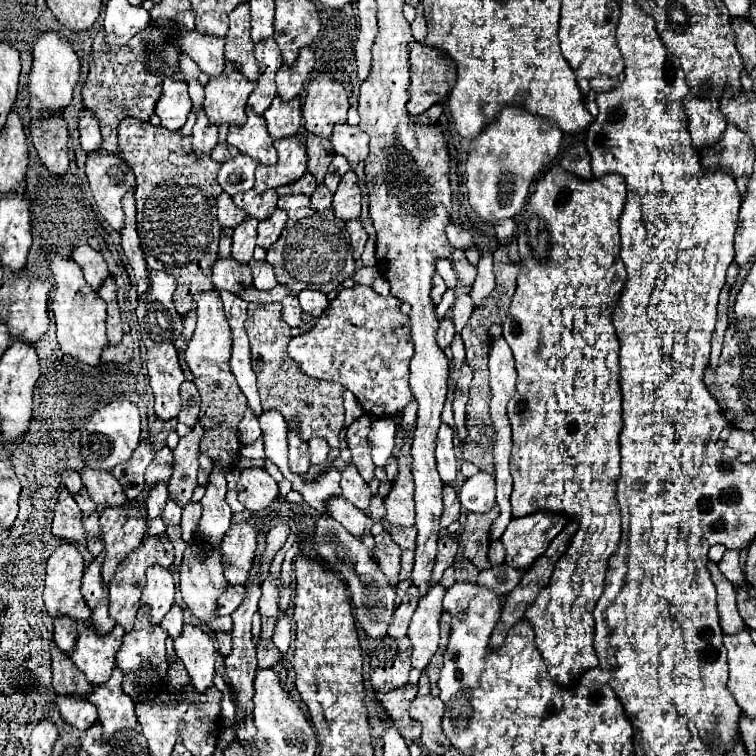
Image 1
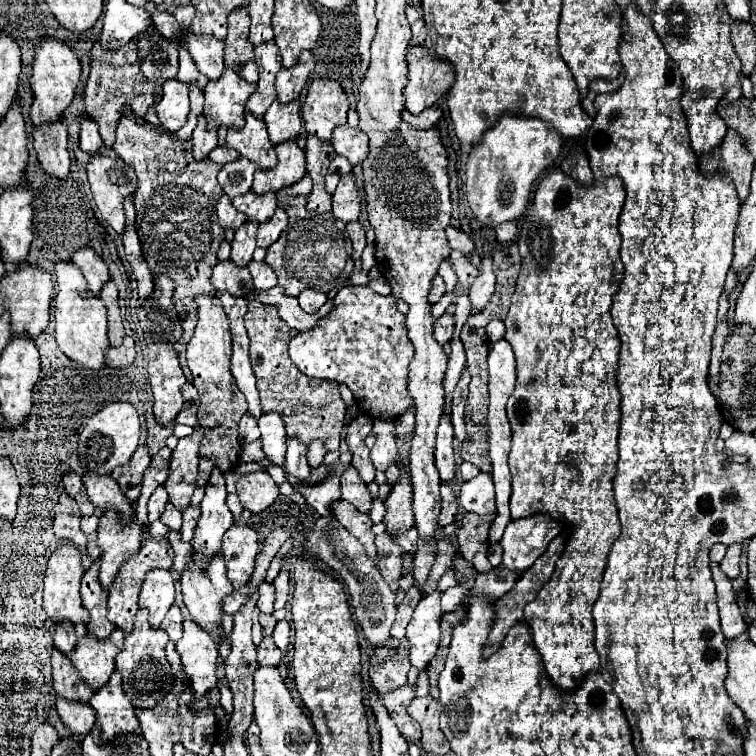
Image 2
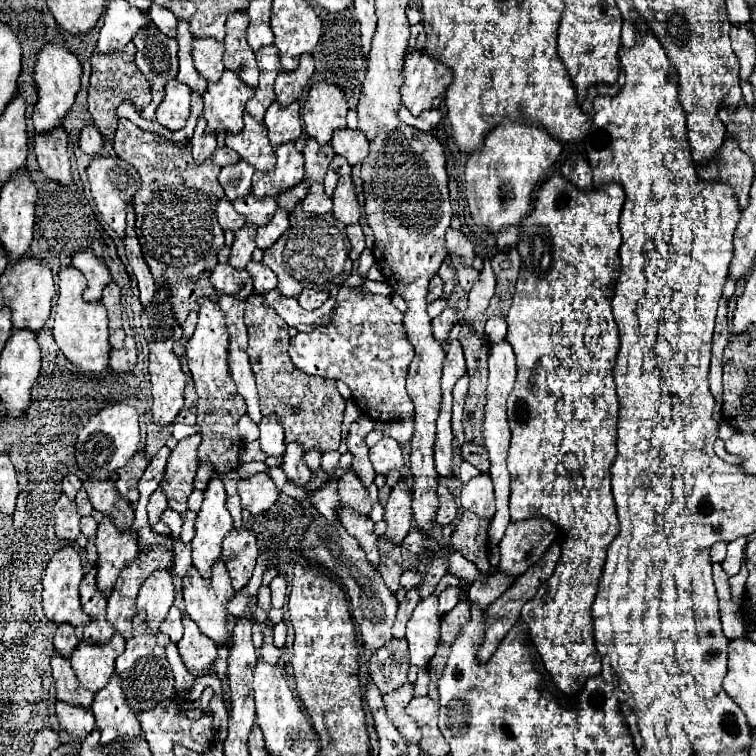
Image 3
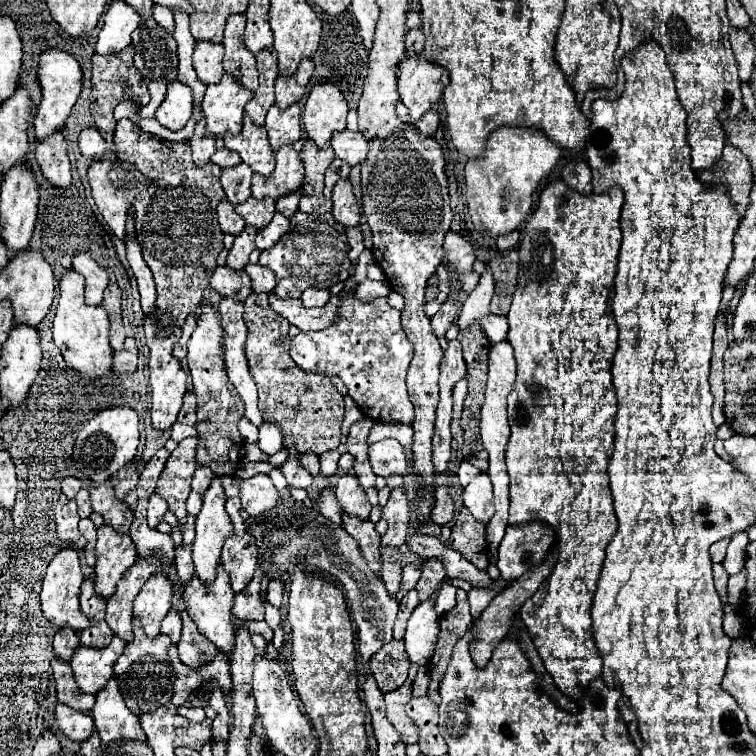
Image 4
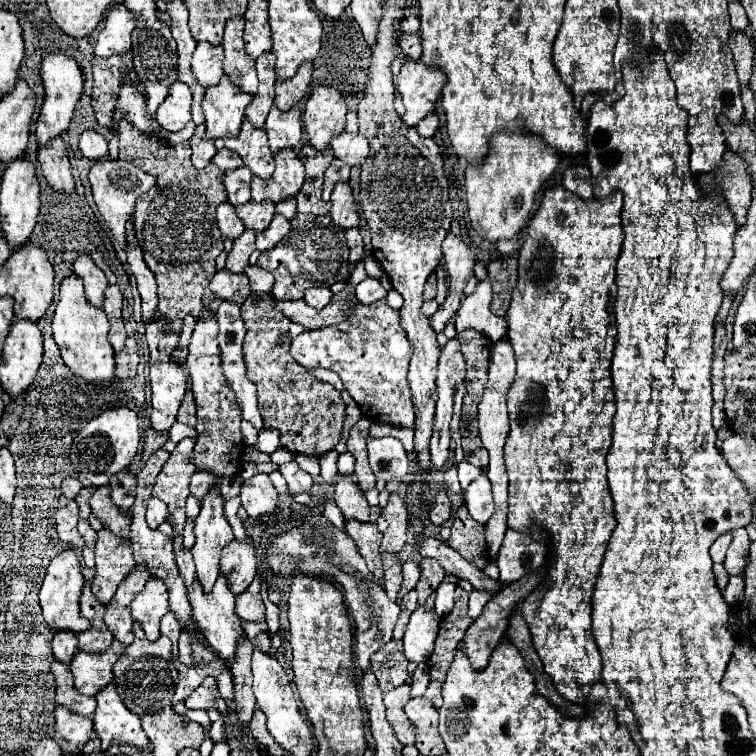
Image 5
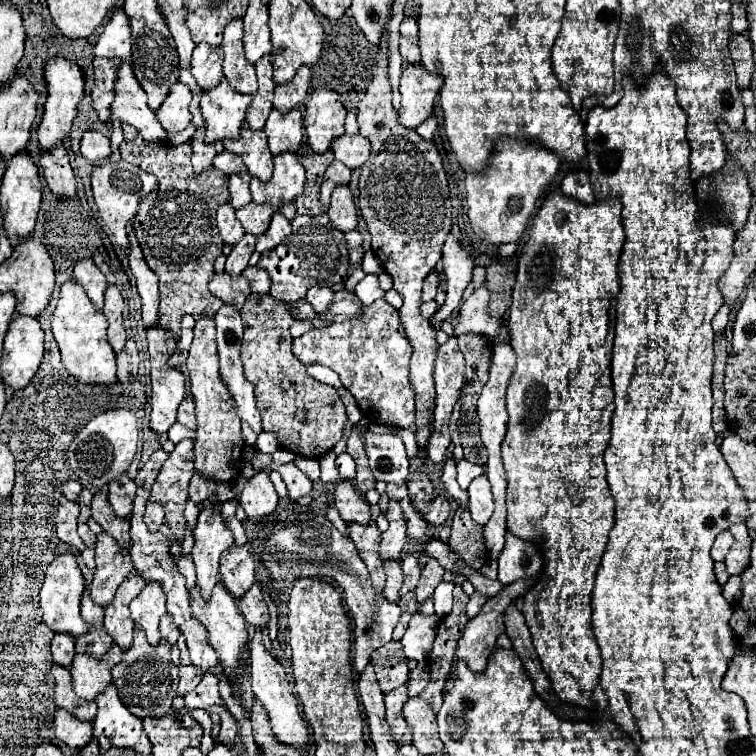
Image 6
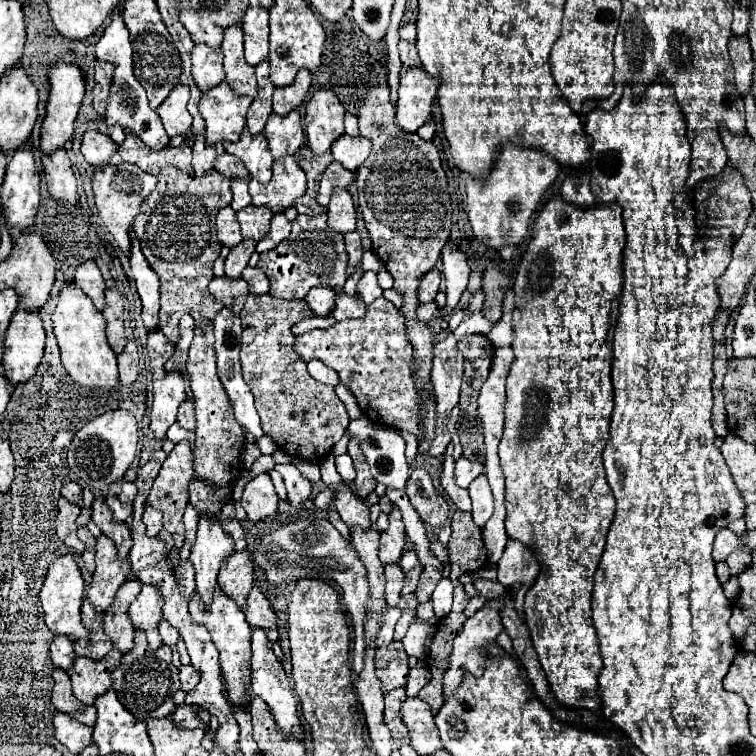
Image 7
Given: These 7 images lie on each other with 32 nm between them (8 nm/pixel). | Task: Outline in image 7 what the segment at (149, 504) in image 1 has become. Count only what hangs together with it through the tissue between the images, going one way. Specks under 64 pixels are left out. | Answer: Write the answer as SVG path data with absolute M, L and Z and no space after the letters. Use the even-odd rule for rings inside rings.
M148 506L142 520L144 520L144 524L146 524L148 536L156 536L156 534L160 532L160 528L162 528L162 512L160 512L158 508Z

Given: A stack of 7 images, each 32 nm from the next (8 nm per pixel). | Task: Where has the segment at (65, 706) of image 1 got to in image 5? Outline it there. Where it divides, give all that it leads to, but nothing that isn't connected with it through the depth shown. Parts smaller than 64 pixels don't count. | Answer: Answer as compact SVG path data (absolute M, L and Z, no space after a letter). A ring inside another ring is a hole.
M56 706L54 716L56 716L56 732L58 732L58 736L66 738L68 742L84 746L84 742L88 742L92 738L94 730L92 730L92 720L90 718L78 716L72 710L62 708L62 706Z

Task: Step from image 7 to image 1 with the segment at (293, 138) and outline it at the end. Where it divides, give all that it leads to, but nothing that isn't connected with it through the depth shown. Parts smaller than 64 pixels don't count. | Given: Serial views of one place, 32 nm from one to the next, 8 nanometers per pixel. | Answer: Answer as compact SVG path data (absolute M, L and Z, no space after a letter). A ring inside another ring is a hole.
M276 96L272 106L264 112L264 118L268 122L268 134L272 136L272 140L294 136L300 130L302 122L300 98L296 96L294 100L284 102L280 100L280 96Z

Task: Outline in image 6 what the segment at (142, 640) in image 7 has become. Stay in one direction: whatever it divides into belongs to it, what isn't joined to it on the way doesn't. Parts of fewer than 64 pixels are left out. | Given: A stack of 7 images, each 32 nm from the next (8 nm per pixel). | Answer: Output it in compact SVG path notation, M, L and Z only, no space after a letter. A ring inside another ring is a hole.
M134 628L134 644L122 654L122 660L112 668L114 686L118 688L118 696L122 704L138 718L144 716L162 716L172 710L172 700L178 690L178 668L170 658L170 642L160 640L158 646L148 644L144 632Z

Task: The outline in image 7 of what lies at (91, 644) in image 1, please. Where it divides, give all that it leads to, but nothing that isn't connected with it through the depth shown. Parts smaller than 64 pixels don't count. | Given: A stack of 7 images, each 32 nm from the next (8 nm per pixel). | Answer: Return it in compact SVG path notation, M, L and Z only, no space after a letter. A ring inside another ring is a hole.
M112 648L102 660L78 656L70 672L74 696L84 704L94 704L96 696L104 694L112 686L110 672L120 664L120 658L122 654L118 648Z

